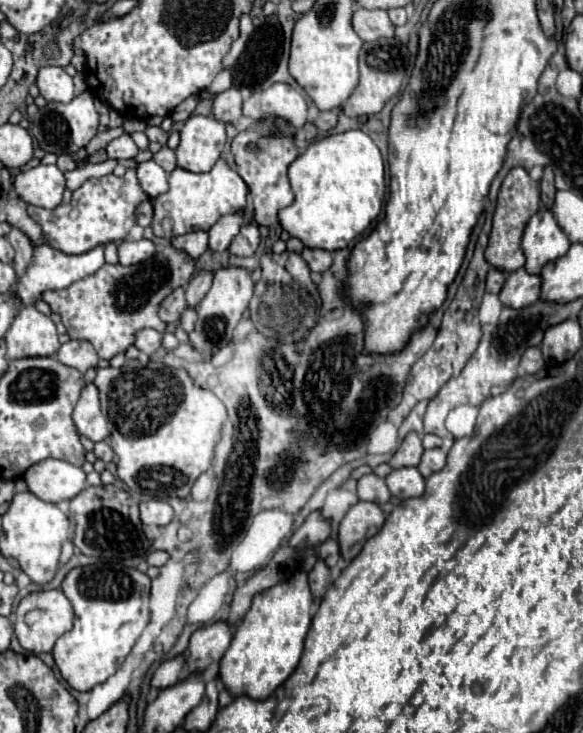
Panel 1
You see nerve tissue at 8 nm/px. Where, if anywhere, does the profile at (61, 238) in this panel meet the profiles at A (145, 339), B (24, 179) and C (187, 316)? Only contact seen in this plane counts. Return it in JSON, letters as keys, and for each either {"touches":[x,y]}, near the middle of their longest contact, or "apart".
{"A":"apart","B":{"touches":[42,207]},"C":"apart"}

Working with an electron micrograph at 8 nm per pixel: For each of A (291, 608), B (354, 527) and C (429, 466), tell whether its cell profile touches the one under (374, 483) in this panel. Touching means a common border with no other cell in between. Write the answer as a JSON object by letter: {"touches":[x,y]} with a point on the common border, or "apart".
{"A":"apart","B":{"touches":[372,502]},"C":"apart"}

